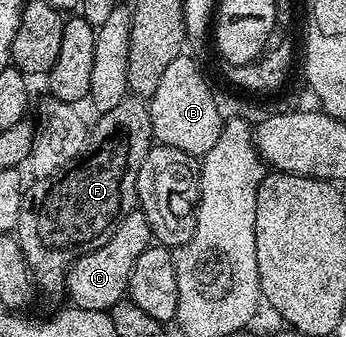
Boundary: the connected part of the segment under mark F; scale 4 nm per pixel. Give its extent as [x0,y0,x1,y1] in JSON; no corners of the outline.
[16,98,154,296]

